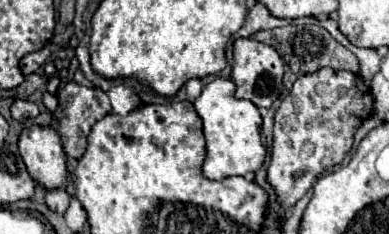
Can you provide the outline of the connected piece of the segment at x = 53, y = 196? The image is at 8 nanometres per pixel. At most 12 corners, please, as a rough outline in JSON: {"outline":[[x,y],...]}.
{"outline":[[64,188],[46,192],[46,206],[64,214],[70,196]]}

